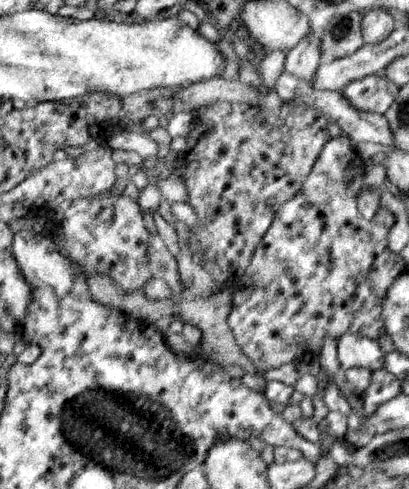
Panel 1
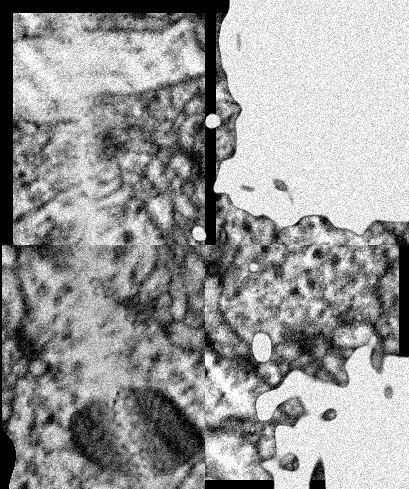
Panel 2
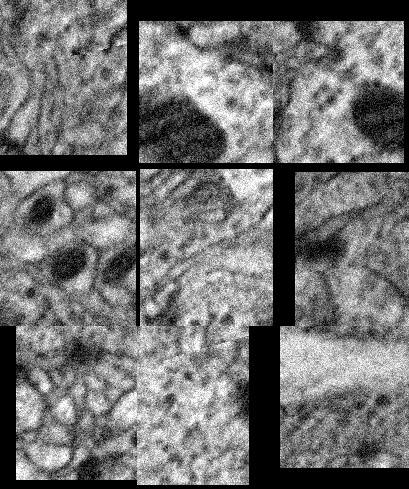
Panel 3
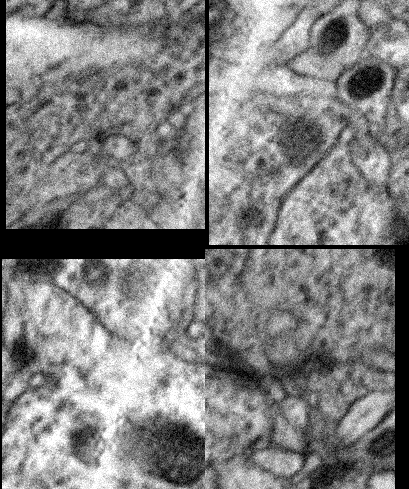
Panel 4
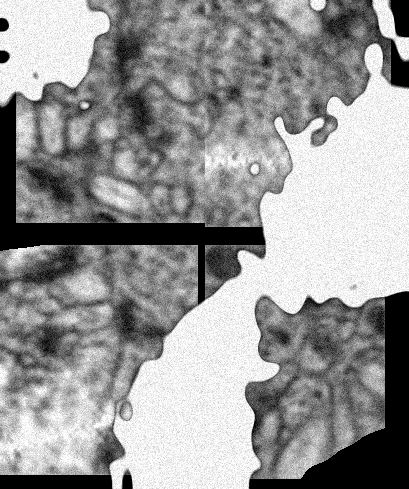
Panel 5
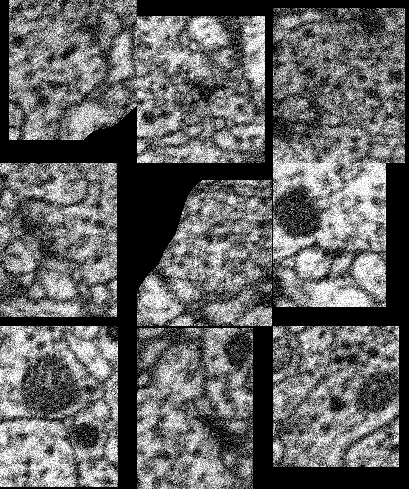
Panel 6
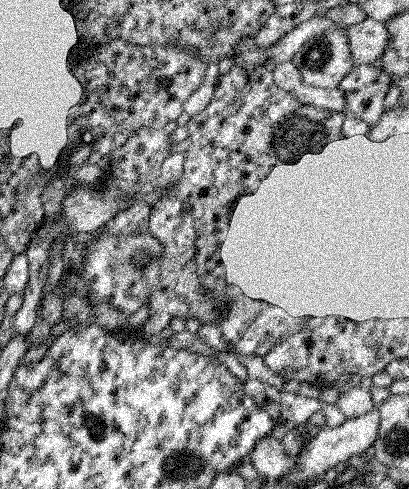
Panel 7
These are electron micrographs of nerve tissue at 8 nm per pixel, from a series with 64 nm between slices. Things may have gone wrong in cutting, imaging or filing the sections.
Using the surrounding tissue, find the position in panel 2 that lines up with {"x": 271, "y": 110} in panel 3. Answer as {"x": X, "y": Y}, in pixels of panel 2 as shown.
{"x": 240, "y": 399}

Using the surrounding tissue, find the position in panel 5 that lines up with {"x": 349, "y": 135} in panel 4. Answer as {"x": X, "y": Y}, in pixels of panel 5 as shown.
{"x": 330, "y": 325}

